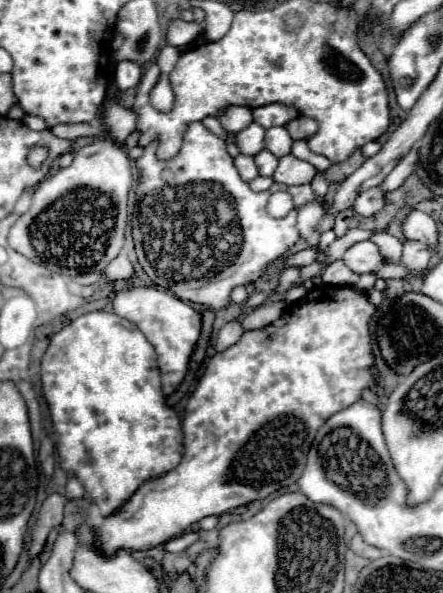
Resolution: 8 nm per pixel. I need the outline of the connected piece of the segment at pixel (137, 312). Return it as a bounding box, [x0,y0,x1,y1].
[112,278,202,396]

